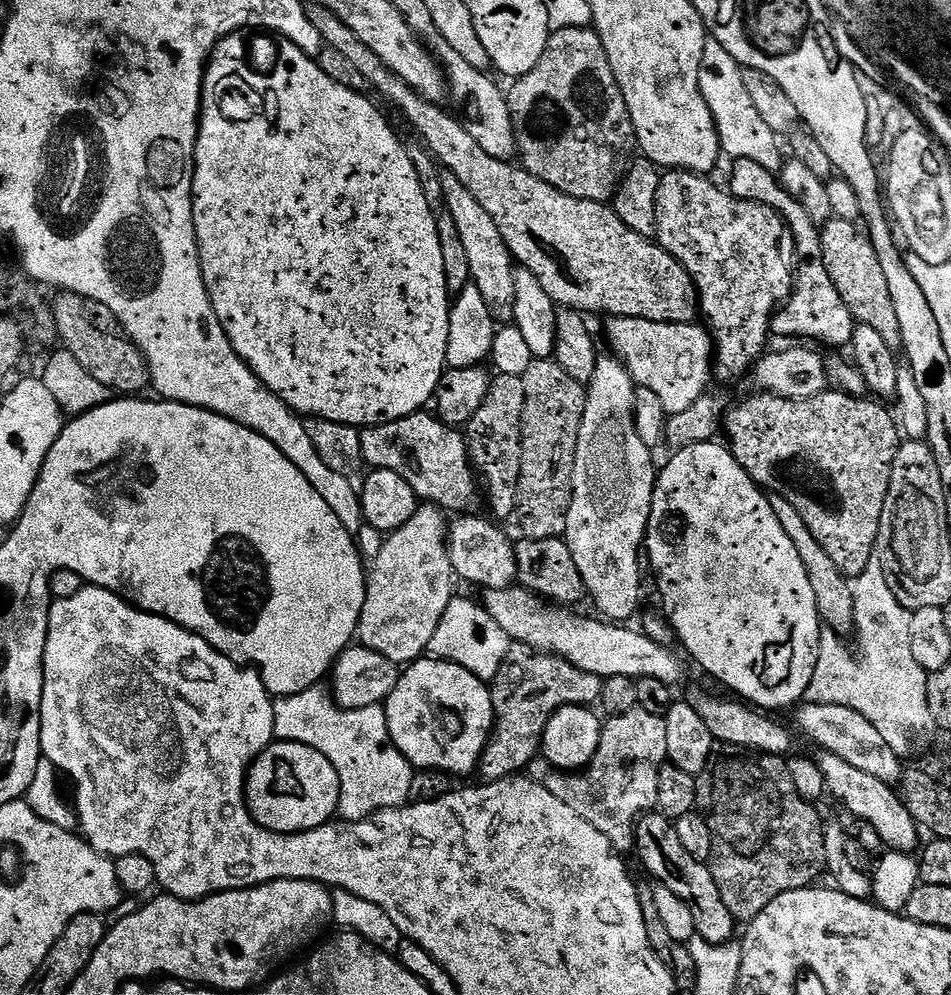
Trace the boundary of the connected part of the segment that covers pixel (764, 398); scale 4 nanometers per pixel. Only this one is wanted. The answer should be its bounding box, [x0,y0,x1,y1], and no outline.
[726,390,902,578]

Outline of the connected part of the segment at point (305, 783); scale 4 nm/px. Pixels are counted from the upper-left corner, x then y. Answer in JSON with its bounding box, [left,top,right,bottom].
[248,740,340,834]

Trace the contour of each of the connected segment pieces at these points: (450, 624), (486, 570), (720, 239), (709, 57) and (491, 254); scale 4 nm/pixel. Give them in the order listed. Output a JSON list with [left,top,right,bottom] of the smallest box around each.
[[428,596,512,682],[448,514,518,590],[655,171,794,376],[699,38,784,173],[440,171,517,321]]

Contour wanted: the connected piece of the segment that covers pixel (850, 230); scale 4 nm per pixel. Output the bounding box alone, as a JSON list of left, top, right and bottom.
[820,218,900,346]

